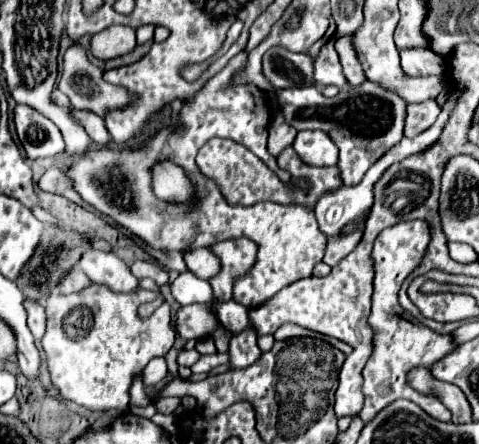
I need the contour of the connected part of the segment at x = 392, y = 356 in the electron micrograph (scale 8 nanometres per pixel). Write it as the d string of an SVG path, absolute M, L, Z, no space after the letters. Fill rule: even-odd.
M410 220L410 222L398 222L392 228L386 228L378 234L374 244L374 296L372 296L372 314L370 314L370 326L376 330L374 336L374 352L364 368L364 408L360 410L360 418L364 422L370 422L384 406L392 404L398 398L412 400L418 404L426 414L432 414L432 418L448 422L450 410L440 402L440 398L432 394L422 394L410 388L408 384L408 372L416 366L432 368L440 358L450 354L458 344L452 342L452 336L438 334L430 330L428 326L420 324L416 318L412 318L398 302L398 290L406 276L422 264L422 258L426 254L426 248L430 244L430 228L424 220Z

